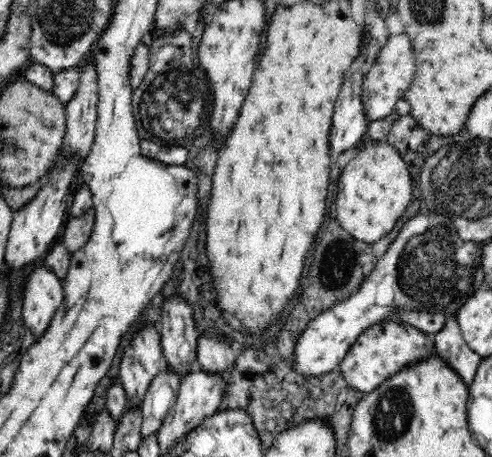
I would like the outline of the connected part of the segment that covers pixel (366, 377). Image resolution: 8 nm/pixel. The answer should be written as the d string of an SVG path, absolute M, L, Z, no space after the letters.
M395 320L384 321L365 330L347 350L345 358L337 368L341 369L341 376L345 377L349 386L363 393L370 393L403 368L409 368L419 360L427 358L433 348L434 343L427 338L427 334L411 324L398 323Z

